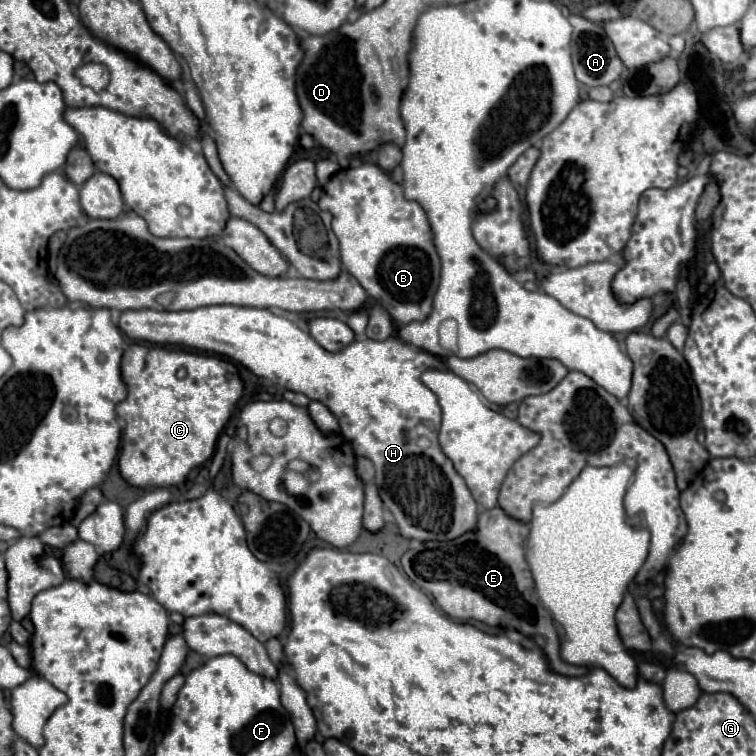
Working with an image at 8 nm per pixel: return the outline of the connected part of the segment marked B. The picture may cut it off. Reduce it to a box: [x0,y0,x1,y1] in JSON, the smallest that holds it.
[319,163,441,325]

